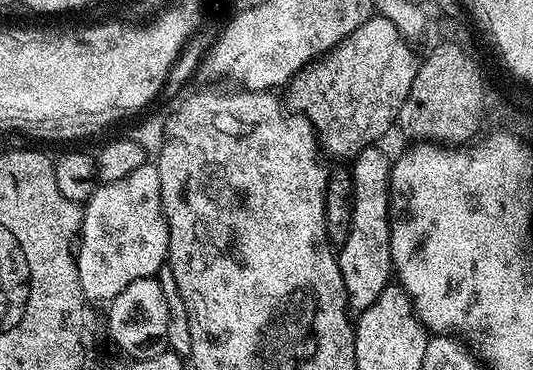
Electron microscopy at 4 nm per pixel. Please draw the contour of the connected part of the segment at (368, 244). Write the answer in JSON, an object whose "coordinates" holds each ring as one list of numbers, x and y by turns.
{"coordinates":[[368,146,362,149,351,163,353,173,353,212,351,213,351,229,347,233,347,241,339,248,337,264,343,273,343,285,349,298,350,312,360,313,367,305,375,305,375,297,390,286,394,274,393,258,391,257,391,229,389,228,389,173,391,170,390,156,380,151,380,146]]}

